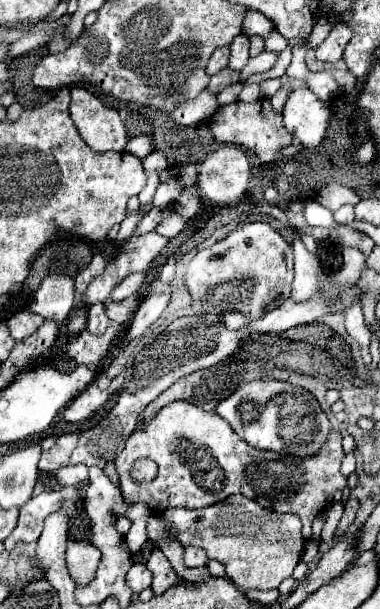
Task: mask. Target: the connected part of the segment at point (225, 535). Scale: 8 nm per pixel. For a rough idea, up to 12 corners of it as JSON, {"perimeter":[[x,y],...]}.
{"perimeter":[[242,494],[162,510],[242,590],[278,588],[304,548],[296,514]]}

